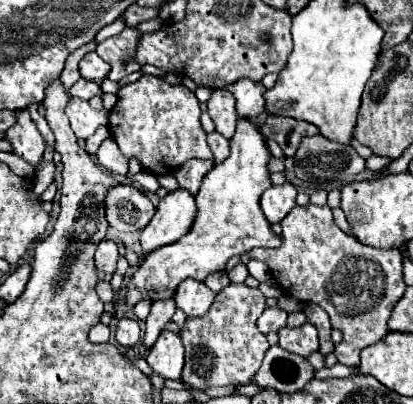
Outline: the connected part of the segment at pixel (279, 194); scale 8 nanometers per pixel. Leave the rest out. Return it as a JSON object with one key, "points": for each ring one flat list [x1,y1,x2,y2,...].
{"points":[[285,182,283,186,271,186,261,196,261,210,269,224,279,224,297,204,295,204,297,190,293,184]]}

